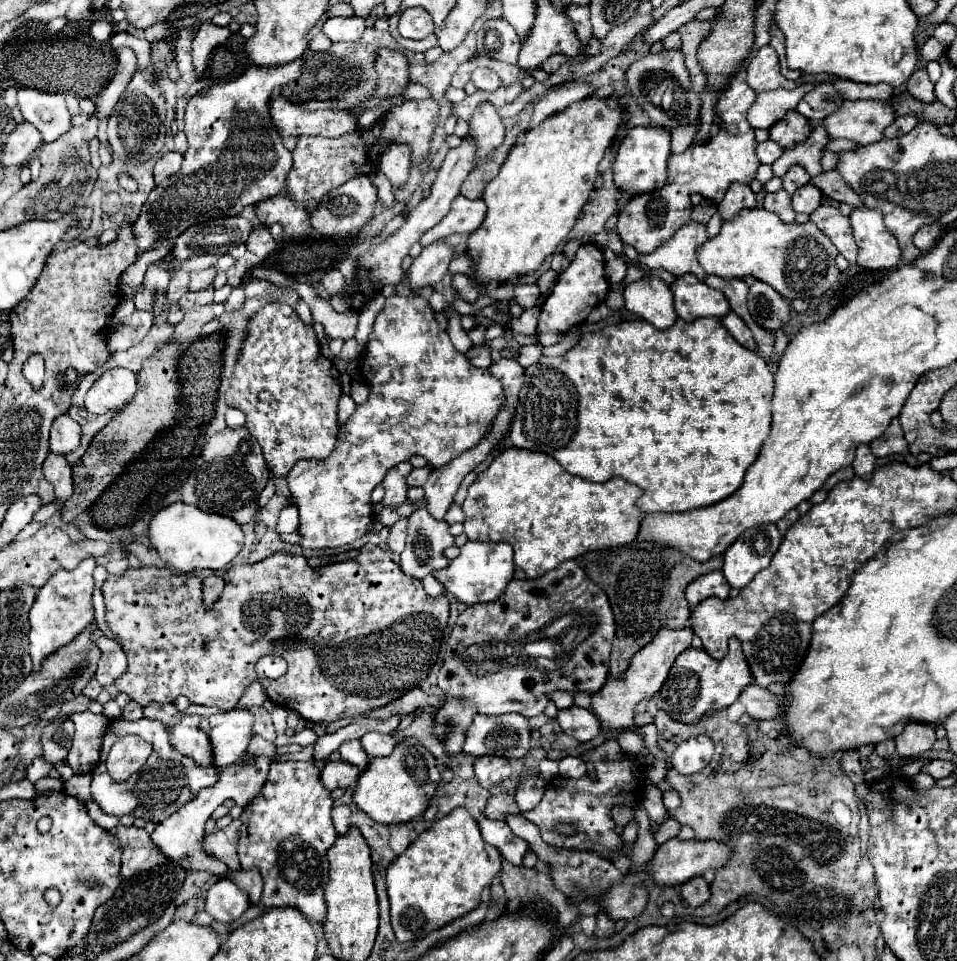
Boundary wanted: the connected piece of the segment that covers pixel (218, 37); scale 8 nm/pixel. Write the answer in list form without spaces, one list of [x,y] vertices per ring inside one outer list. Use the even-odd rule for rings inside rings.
[[[204,21],[192,41],[192,57],[194,57],[194,67],[198,77],[204,73],[210,53],[214,47],[222,45],[226,39],[230,37],[230,29],[228,27],[220,27],[214,25],[212,21]]]

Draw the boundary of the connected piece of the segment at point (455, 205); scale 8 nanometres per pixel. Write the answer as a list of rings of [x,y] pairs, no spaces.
[[[458,195],[452,201],[448,215],[436,227],[428,229],[422,235],[420,243],[426,247],[426,245],[434,243],[436,239],[446,239],[448,235],[454,235],[454,233],[472,233],[484,221],[484,215],[486,215],[486,205],[480,199],[470,201],[462,195]]]

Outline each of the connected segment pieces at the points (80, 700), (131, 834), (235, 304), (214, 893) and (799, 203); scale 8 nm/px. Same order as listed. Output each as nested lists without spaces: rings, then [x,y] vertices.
[[[78,695],[76,699],[72,699],[72,701],[66,701],[66,705],[62,705],[62,711],[60,711],[60,715],[68,717],[70,713],[80,713],[80,711],[86,711],[88,703],[90,703],[90,699],[88,699],[88,697],[84,697],[84,695]]]
[[[116,827],[116,837],[122,843],[124,859],[122,859],[122,877],[132,877],[138,871],[146,871],[158,863],[162,863],[162,855],[158,855],[158,849],[150,843],[150,835],[144,829],[138,827]]]
[[[236,287],[236,289],[232,289],[230,297],[224,301],[224,307],[226,307],[228,311],[232,311],[232,309],[242,307],[242,303],[244,303],[244,291],[242,291],[240,287]]]
[[[220,879],[218,883],[210,885],[204,911],[220,923],[232,923],[248,909],[248,905],[248,895],[242,889],[238,889],[228,879]]]
[[[812,183],[802,185],[798,191],[792,193],[792,209],[796,213],[808,213],[810,215],[820,205],[820,197],[822,197],[822,193],[818,187],[814,187]]]

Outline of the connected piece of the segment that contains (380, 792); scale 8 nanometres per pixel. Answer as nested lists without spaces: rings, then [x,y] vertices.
[[[406,737],[394,747],[394,751],[388,757],[372,757],[368,761],[366,769],[358,777],[352,801],[376,823],[398,825],[426,811],[430,799],[434,797],[438,781],[440,781],[438,761],[416,737]]]

